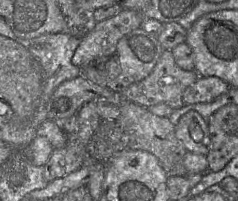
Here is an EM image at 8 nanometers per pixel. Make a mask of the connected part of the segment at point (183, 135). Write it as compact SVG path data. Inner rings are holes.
M189 111L175 125L176 137L189 152L207 156L209 151L209 124L201 114Z

